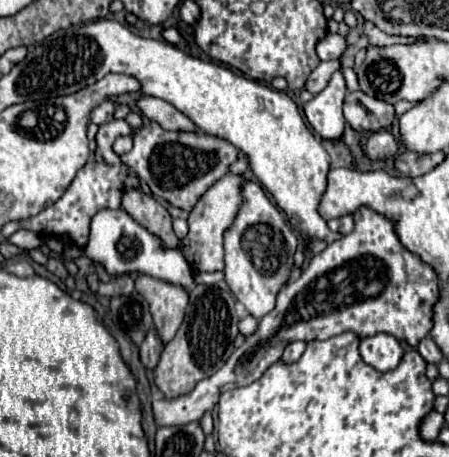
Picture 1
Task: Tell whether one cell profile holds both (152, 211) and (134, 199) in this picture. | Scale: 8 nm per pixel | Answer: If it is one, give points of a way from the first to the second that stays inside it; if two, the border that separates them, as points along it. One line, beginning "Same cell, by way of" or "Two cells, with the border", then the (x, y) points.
Same cell, by way of (143, 208)

